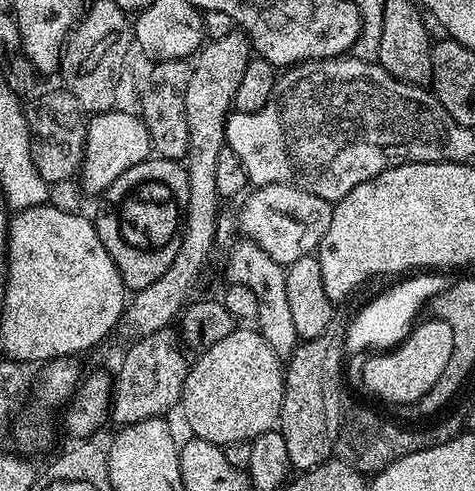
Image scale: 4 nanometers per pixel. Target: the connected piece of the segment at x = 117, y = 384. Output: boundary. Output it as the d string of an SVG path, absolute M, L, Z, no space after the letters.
M173 330L157 331L143 339L133 340L126 351L126 356L122 359L122 364L118 367L118 375L112 379L112 394L110 396L110 419L118 422L118 425L144 421L145 419L156 419L169 416L169 411L179 406L182 402L182 390L188 370L188 359L182 356L182 351L178 348L180 344L179 336L173 335Z

